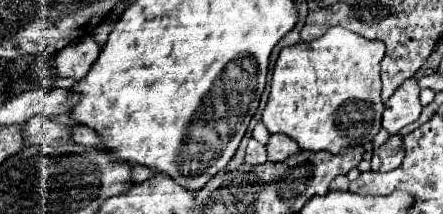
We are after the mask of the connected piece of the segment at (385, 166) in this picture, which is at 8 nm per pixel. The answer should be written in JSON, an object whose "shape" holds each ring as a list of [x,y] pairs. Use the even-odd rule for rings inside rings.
{"shape":[[[392,135],[386,143],[374,149],[372,153],[372,169],[374,171],[392,171],[404,159],[404,143],[402,135]]]}

